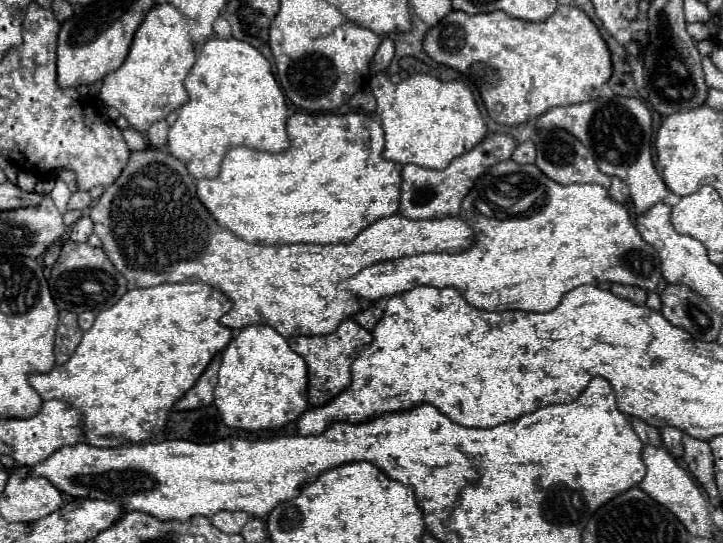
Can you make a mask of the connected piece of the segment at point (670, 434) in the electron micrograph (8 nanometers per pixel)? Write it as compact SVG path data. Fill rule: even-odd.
M665 427L661 429L661 439L663 439L663 445L665 449L669 451L669 455L673 455L675 459L683 457L683 445L681 445L681 437L683 433L675 427Z

